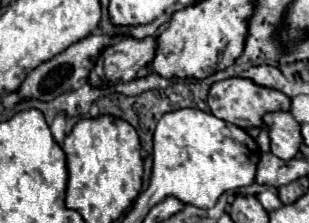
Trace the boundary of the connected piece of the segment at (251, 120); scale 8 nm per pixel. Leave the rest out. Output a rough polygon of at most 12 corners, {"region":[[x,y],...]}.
{"region":[[252,80],[210,88],[216,118],[244,130],[264,128],[264,114],[288,112],[290,98]]}

